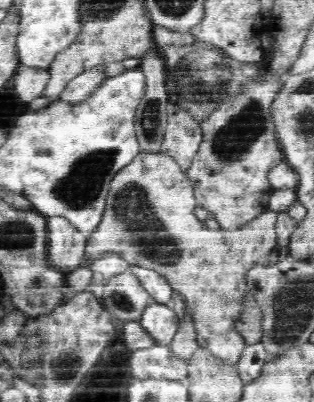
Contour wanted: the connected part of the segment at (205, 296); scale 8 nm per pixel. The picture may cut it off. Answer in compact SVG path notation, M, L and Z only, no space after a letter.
M141 152L125 164L113 177L110 191L106 198L106 209L95 236L89 238L85 256L98 259L103 252L119 252L132 265L151 268L167 278L175 293L186 297L186 307L193 311L197 345L199 349L207 349L213 355L223 359L229 365L238 364L245 350L249 348L245 337L234 328L235 320L242 312L242 300L248 290L246 286L247 268L261 256L265 256L278 244L276 222L278 212L271 210L260 214L244 227L233 229L208 228L205 222L198 219L198 207L193 185L189 182L175 159L159 152Z

